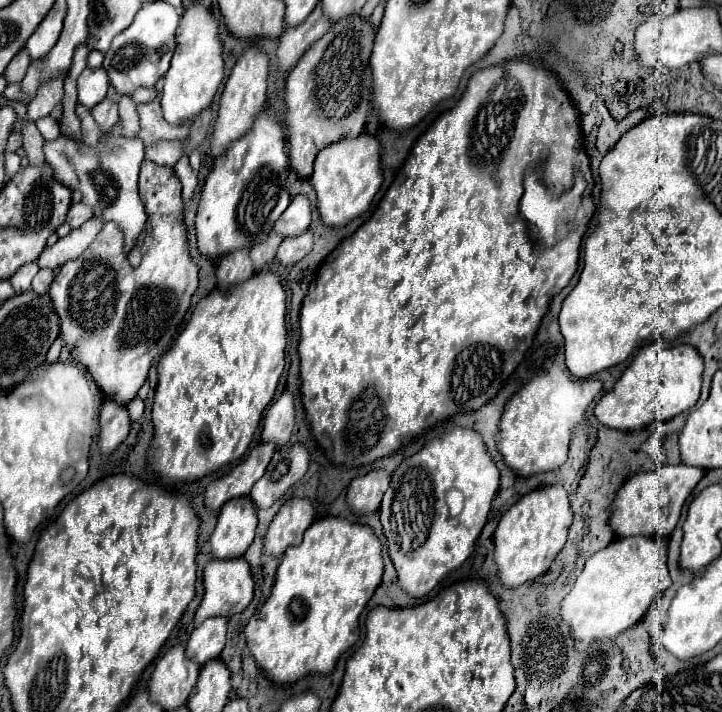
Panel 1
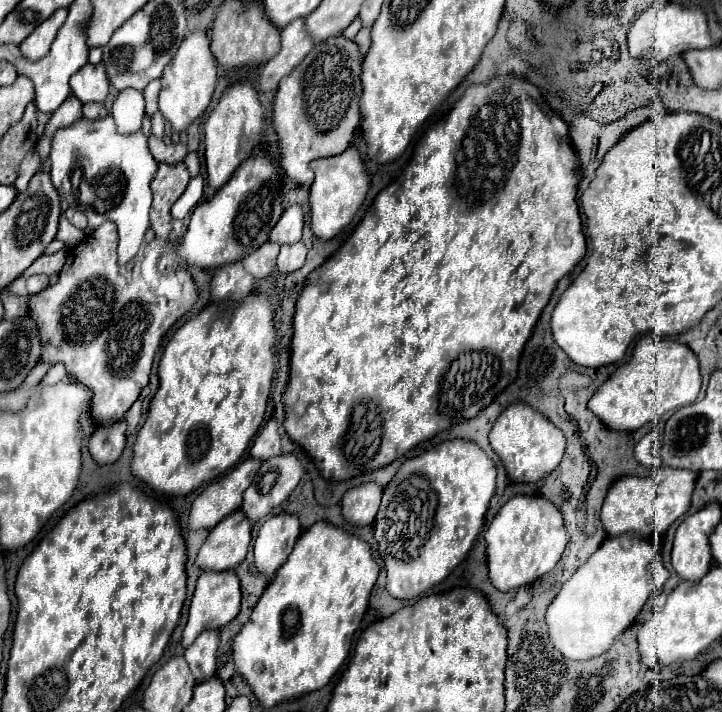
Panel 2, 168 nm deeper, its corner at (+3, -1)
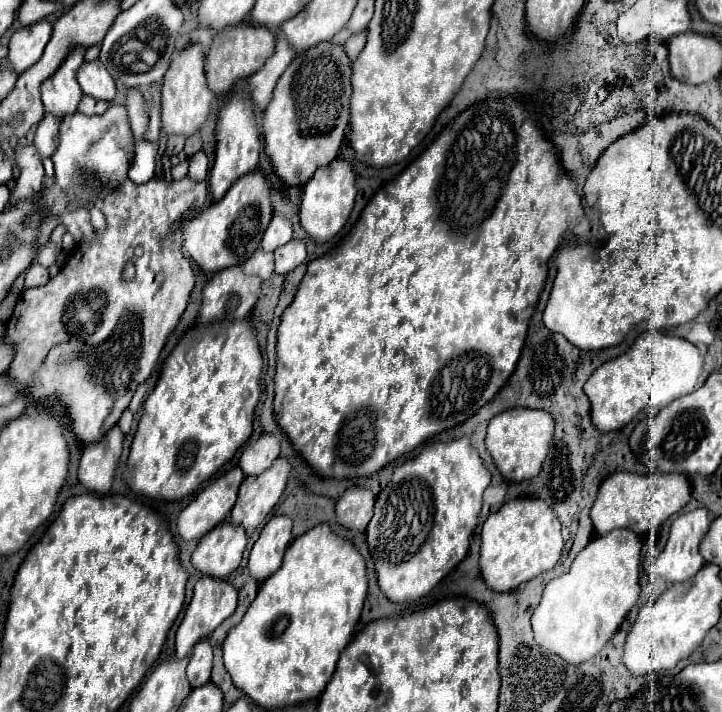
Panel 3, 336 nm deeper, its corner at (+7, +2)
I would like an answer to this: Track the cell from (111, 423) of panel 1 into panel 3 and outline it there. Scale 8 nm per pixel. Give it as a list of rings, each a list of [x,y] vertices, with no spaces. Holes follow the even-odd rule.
[[[114,425],[100,443],[88,445],[84,449],[78,467],[78,479],[84,487],[102,495],[110,491],[112,477],[116,473],[118,459],[122,453],[122,439],[122,431]]]

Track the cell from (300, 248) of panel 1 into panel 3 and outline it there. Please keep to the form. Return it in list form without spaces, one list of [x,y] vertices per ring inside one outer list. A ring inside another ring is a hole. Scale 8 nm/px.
[[[292,239],[290,243],[278,247],[274,251],[276,255],[276,273],[278,275],[286,275],[290,271],[294,271],[304,259],[306,259],[306,245],[304,241],[298,241],[298,239]]]

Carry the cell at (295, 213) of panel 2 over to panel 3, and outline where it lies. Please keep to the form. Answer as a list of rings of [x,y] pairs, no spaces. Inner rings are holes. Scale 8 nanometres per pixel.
[[[274,215],[262,237],[262,249],[274,251],[276,247],[288,243],[290,239],[292,239],[292,223],[286,217]]]

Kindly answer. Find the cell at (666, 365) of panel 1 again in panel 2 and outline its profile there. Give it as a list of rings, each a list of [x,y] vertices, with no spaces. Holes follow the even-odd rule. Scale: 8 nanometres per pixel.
[[[644,336],[636,342],[630,362],[620,366],[590,398],[588,408],[610,430],[638,430],[668,410],[692,404],[700,392],[700,370],[696,354],[674,340]]]

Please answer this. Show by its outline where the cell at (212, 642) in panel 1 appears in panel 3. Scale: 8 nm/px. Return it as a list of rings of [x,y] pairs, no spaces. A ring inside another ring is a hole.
[[[202,639],[196,643],[190,655],[188,663],[188,681],[192,687],[202,687],[210,681],[210,671],[212,671],[212,645]]]

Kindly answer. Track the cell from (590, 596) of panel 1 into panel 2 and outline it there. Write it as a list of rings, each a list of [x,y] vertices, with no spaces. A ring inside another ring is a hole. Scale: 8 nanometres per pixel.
[[[638,534],[606,538],[548,606],[546,624],[554,648],[568,660],[590,660],[608,652],[616,636],[634,624],[650,596],[648,564],[652,560],[654,548]]]

